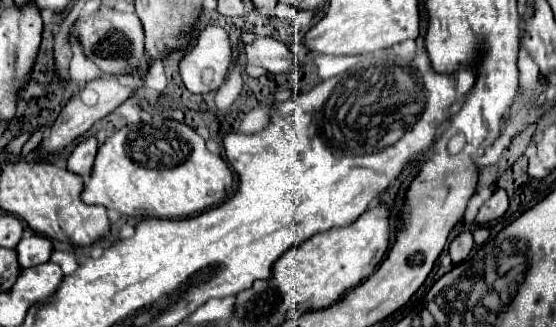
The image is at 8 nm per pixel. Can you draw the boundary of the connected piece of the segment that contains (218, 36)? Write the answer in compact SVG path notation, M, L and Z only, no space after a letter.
M209 23L191 43L189 47L185 49L185 55L179 63L179 73L183 77L183 83L185 87L191 91L191 93L207 93L207 91L217 91L227 73L229 73L229 65L233 61L233 51L231 51L231 39L229 39L229 33L221 27L221 25L215 25L215 23Z

